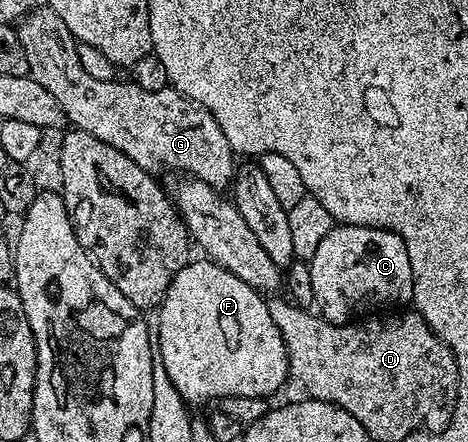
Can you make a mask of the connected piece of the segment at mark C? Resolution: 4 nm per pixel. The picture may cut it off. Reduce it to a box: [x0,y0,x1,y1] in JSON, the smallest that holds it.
[309,223,413,324]

